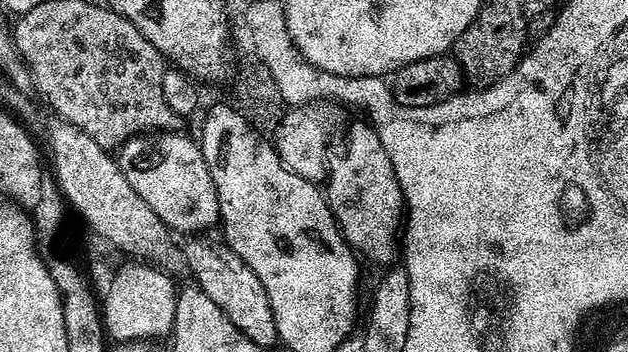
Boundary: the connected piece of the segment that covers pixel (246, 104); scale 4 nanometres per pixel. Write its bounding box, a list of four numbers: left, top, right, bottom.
[205,28,301,136]

